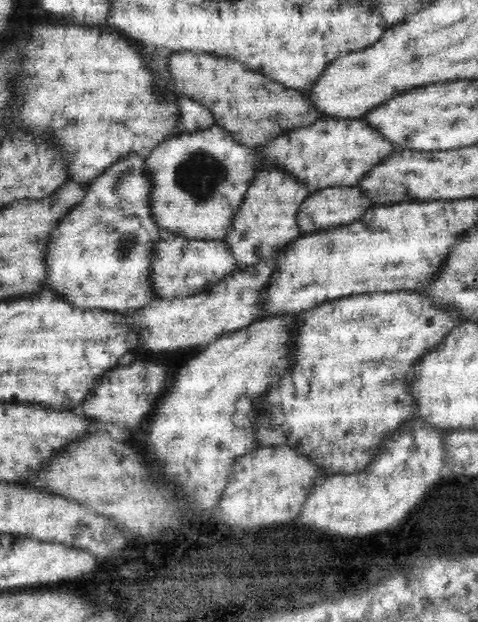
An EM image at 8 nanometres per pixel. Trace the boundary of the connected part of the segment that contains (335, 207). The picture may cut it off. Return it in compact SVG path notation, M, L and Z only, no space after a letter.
M332 186L315 190L300 205L297 220L302 234L350 225L366 213L373 202L359 186Z

